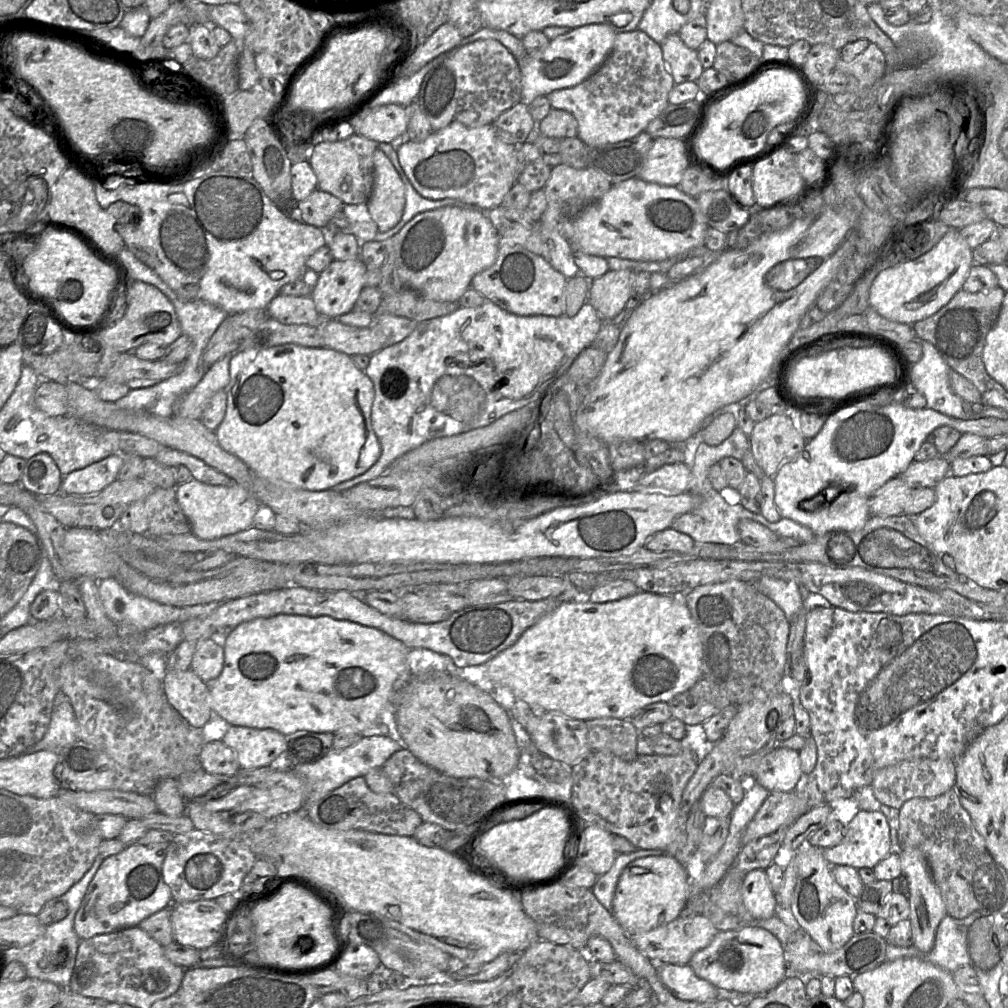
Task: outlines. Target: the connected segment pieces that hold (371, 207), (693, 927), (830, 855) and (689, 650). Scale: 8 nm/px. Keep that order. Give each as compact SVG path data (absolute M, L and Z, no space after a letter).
M383 151L373 153L373 188L367 201L368 212L379 231L392 229L401 220L405 207L405 186Z
M703 915L678 916L671 922L632 936L635 947L649 960L660 963L686 965L698 950L706 947L718 930Z
M859 811L857 815L844 826L844 837L836 846L822 849L827 862L831 865L848 865L855 869L873 869L891 852L890 825L881 811Z
M647 591L604 603L564 602L525 630L512 646L481 665L485 665L489 678L509 688L516 699L527 702L538 713L560 712L583 721L631 719L649 704L668 703L704 676L698 626L684 600L678 595Z

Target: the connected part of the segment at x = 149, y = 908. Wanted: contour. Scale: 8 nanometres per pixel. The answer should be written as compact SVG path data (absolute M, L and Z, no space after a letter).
M170 843L154 846L133 844L105 858L90 881L74 918L80 940L99 934L136 927L141 921L172 904L171 890L164 882L161 868Z

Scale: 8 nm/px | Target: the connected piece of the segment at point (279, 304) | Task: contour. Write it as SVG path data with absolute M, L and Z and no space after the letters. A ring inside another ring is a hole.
M278 294L269 303L267 312L283 324L317 325L322 319L310 296L295 297Z

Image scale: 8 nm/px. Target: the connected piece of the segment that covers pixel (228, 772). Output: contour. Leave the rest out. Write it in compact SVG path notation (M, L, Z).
M222 740L206 742L199 760L202 769L213 775L233 776L240 769L237 754Z

